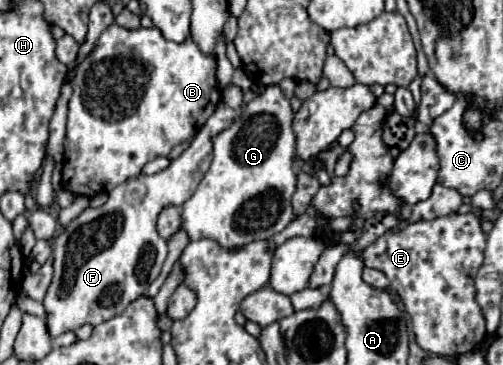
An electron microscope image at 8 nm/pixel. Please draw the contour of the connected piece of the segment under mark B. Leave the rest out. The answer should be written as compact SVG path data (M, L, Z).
M111 24L95 42L93 50L89 52L89 56L79 64L75 80L73 80L73 96L69 100L69 114L67 114L67 136L65 136L65 162L63 162L63 188L69 190L75 196L95 196L99 192L111 192L117 184L139 176L143 166L157 158L157 156L169 156L169 152L179 146L181 142L189 140L193 134L197 134L201 130L201 126L207 122L207 118L213 114L215 106L219 104L219 86L217 86L217 78L215 78L215 68L217 68L217 60L203 56L197 48L197 44L189 38L183 44L177 42L169 42L163 38L163 34L157 28L139 28L139 30L127 30L119 24Z

